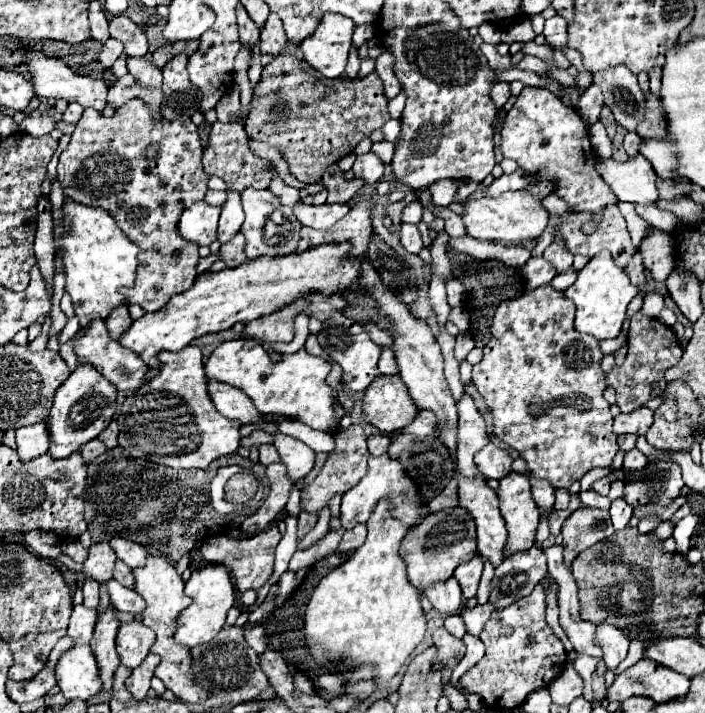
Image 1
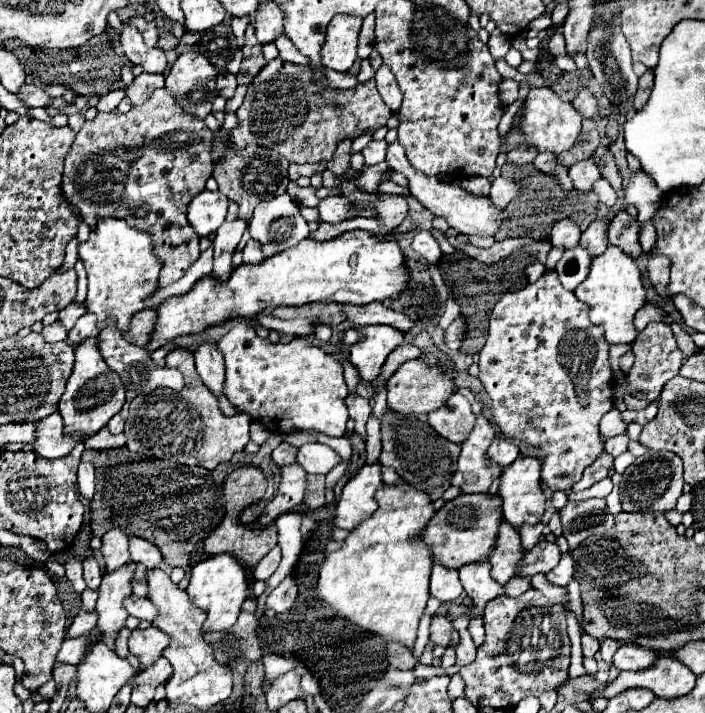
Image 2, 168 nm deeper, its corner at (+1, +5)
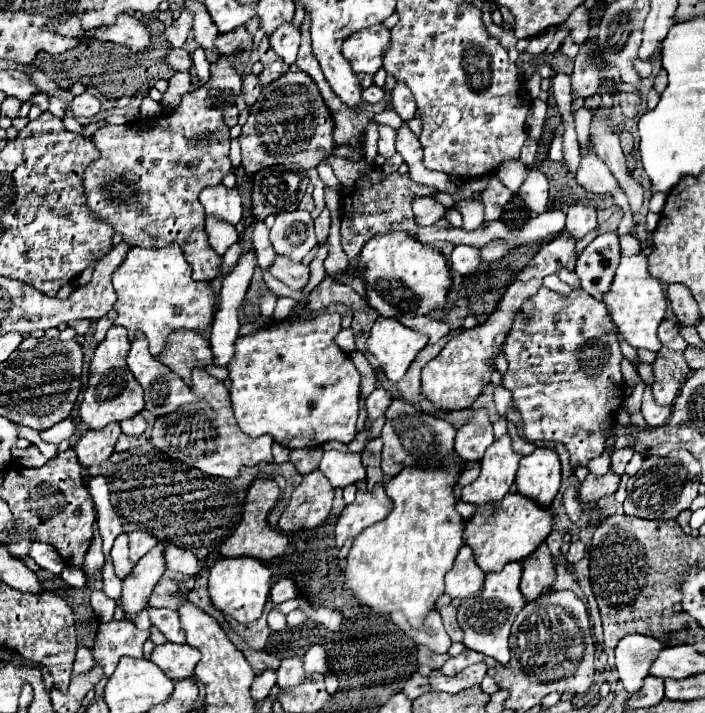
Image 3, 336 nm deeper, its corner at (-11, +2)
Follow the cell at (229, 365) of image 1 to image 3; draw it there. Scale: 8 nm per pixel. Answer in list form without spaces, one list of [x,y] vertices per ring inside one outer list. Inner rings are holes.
[[[320,314],[316,318],[310,320],[282,320],[282,322],[272,322],[266,328],[260,328],[254,334],[248,336],[238,336],[236,340],[236,356],[232,358],[232,364],[228,366],[230,372],[230,380],[232,380],[232,388],[230,388],[230,396],[232,396],[232,408],[234,408],[234,416],[236,422],[240,426],[242,432],[246,432],[248,436],[256,438],[262,434],[270,434],[280,446],[286,446],[290,450],[294,448],[306,448],[306,446],[322,446],[328,440],[338,440],[348,444],[354,436],[356,436],[356,420],[358,420],[358,410],[360,410],[360,372],[356,370],[352,358],[348,354],[344,354],[336,344],[334,344],[334,334],[340,330],[340,314]]]

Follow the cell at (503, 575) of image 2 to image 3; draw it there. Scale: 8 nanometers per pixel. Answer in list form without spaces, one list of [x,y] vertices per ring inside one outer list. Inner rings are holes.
[[[542,542],[530,556],[522,560],[520,592],[526,600],[536,600],[546,588],[554,584],[554,566],[550,562],[548,544]]]

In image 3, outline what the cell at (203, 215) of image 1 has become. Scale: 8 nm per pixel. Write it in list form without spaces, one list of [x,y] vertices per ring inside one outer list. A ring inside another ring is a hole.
[[[222,184],[204,188],[200,192],[200,202],[208,216],[224,220],[232,226],[236,226],[242,220],[242,202],[236,188],[226,188]]]

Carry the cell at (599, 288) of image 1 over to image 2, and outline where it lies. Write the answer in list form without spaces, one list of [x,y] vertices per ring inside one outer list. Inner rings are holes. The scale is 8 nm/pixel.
[[[610,245],[606,253],[592,259],[588,279],[574,291],[574,295],[582,303],[590,305],[590,321],[594,325],[604,325],[604,335],[610,345],[612,343],[632,345],[636,341],[638,333],[634,327],[634,315],[646,303],[646,289],[642,285],[636,261],[630,255],[626,255],[620,247]]]

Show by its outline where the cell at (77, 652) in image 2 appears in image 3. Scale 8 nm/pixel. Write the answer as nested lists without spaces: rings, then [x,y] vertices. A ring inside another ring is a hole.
[[[130,620],[100,624],[96,642],[92,646],[94,662],[102,666],[104,674],[110,676],[120,660],[120,656],[142,658],[142,644],[148,640],[150,632],[138,630]]]

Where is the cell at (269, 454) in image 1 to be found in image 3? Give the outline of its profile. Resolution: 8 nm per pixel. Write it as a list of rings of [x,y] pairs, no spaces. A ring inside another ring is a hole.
[[[316,446],[316,448],[300,448],[300,450],[290,452],[290,462],[296,466],[296,470],[300,474],[308,474],[308,472],[318,468],[320,456],[322,456],[320,446]]]

